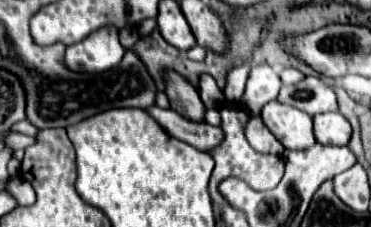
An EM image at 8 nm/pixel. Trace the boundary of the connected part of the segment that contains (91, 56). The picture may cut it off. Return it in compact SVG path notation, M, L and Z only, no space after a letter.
M106 25L90 33L84 41L68 45L64 65L76 73L102 73L116 67L126 49L118 41L118 29Z

